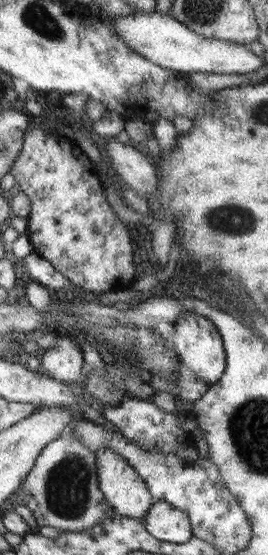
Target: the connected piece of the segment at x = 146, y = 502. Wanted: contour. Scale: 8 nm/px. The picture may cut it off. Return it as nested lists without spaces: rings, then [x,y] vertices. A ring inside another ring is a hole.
[[[98,448],[95,451],[95,456],[98,484],[106,501],[114,508],[116,514],[143,521],[148,509],[152,507],[156,499],[138,472],[122,456],[116,454],[112,448]]]

